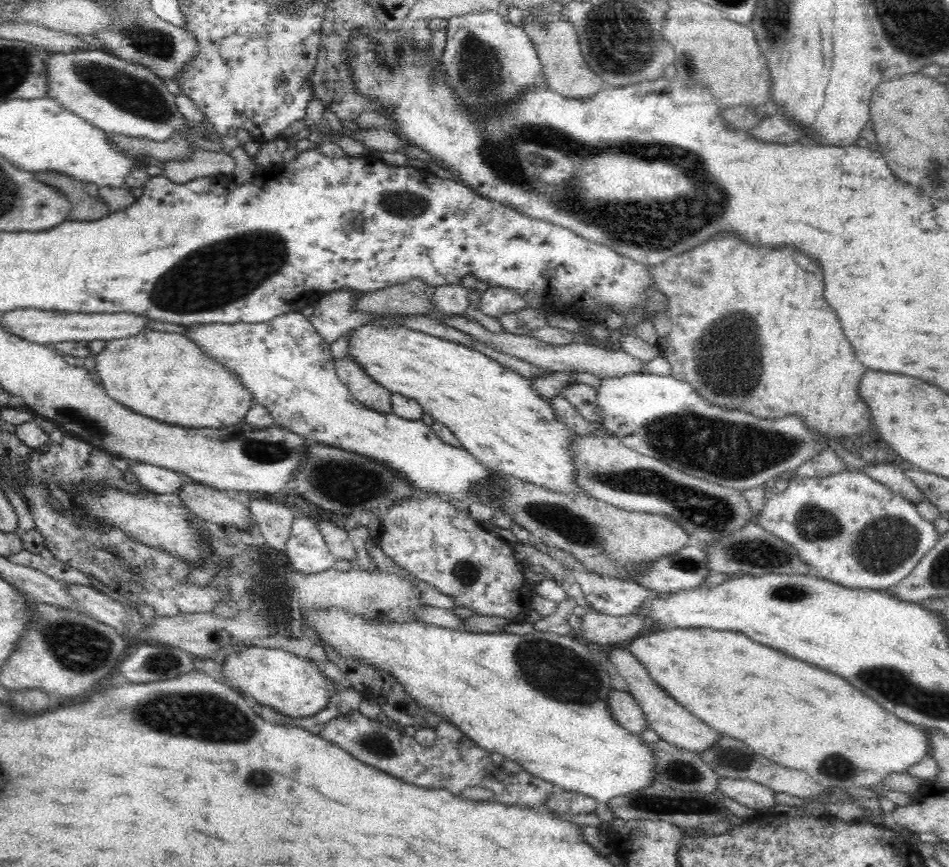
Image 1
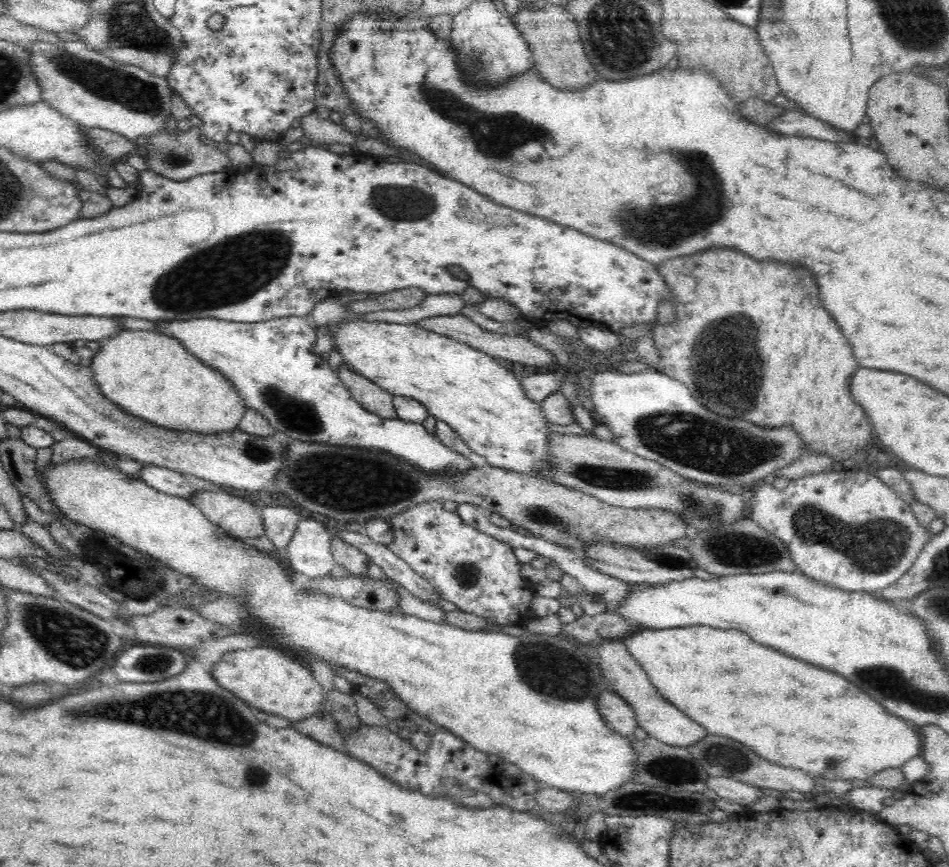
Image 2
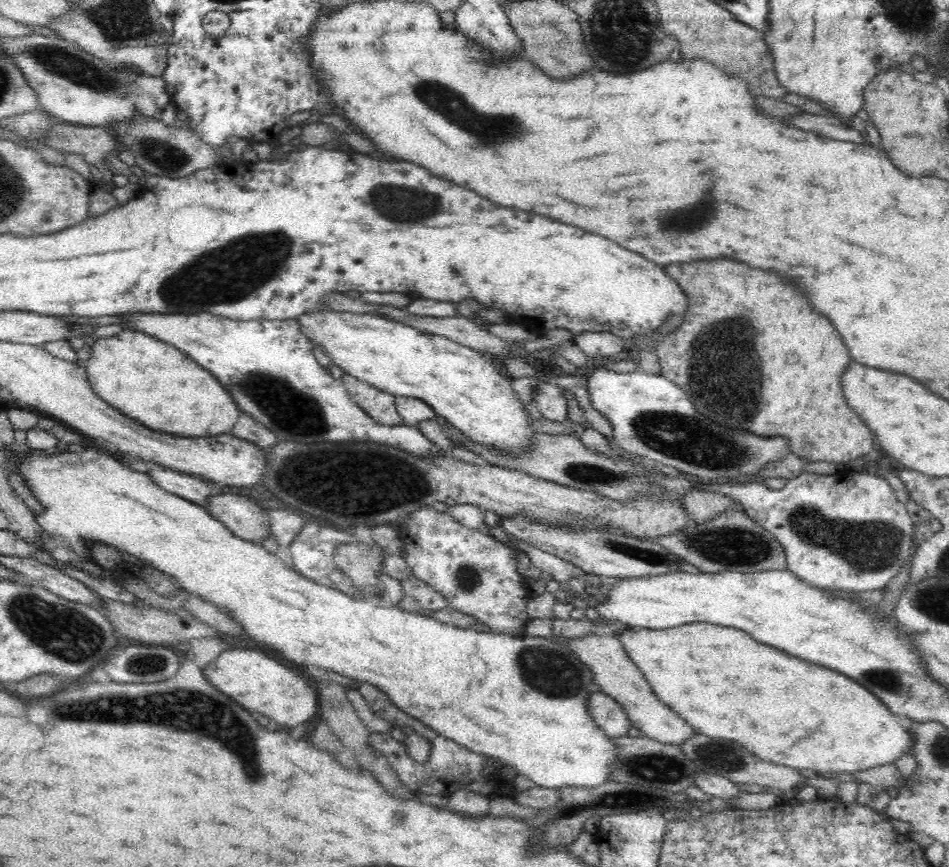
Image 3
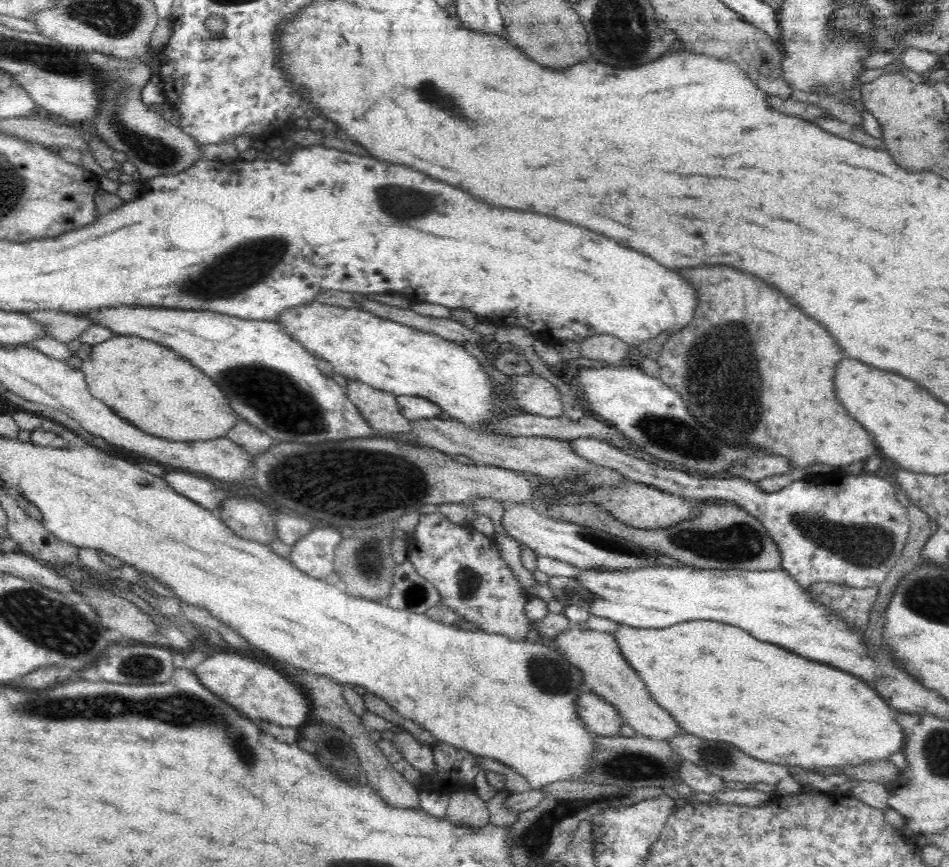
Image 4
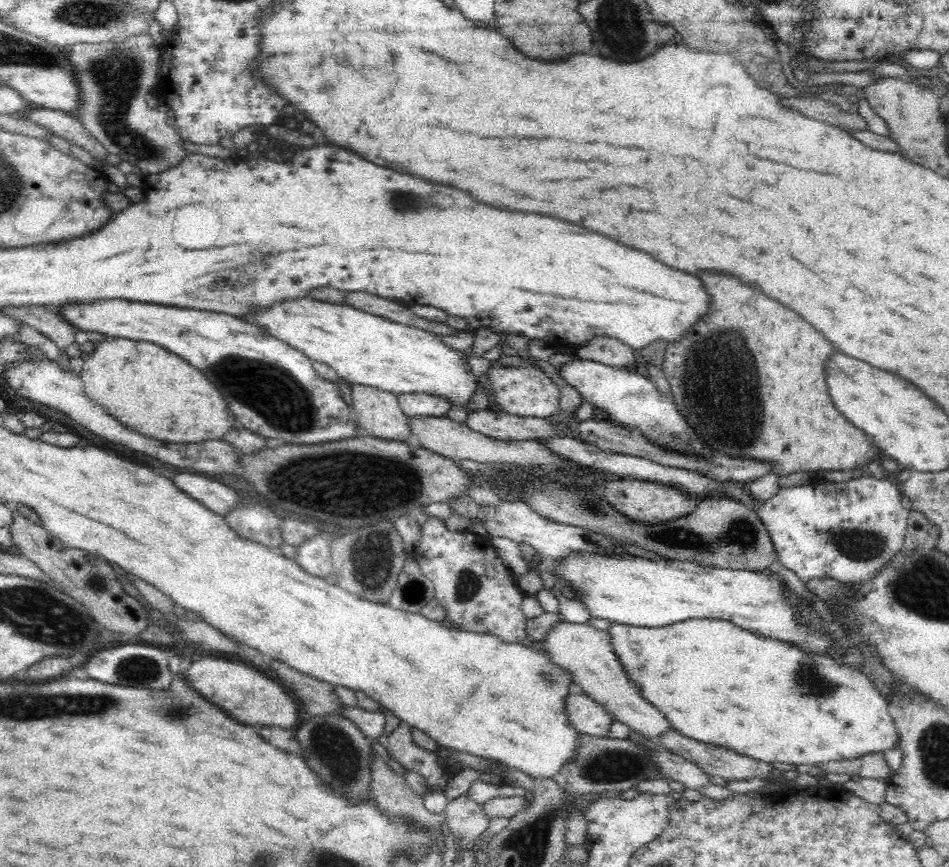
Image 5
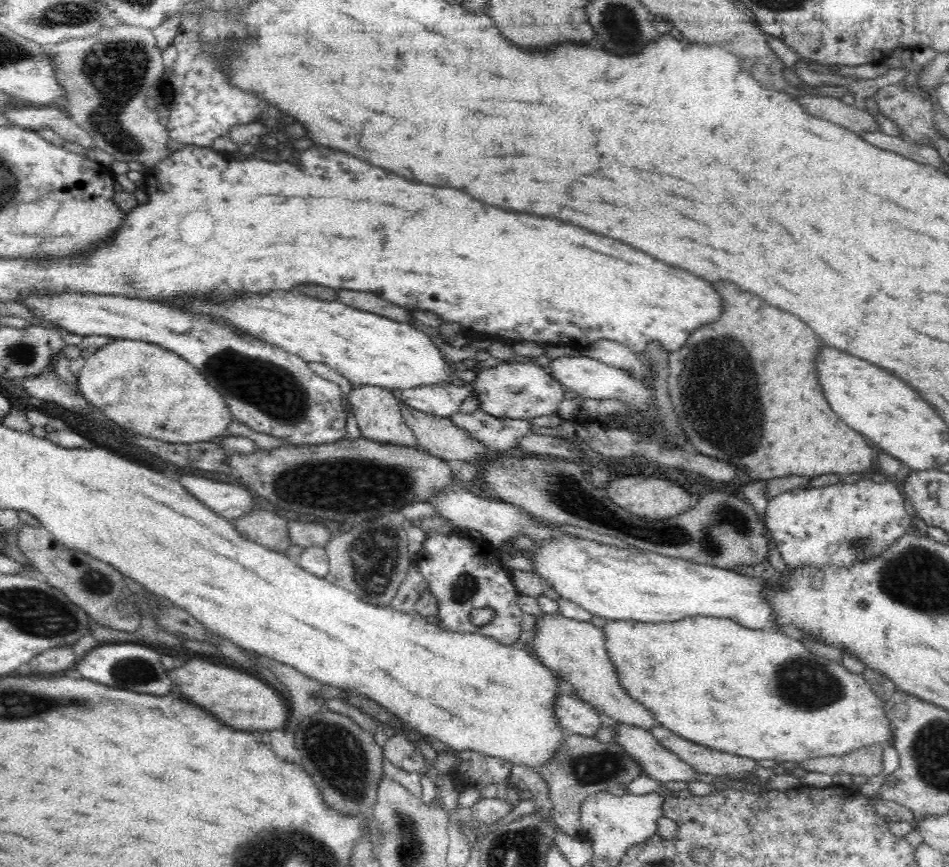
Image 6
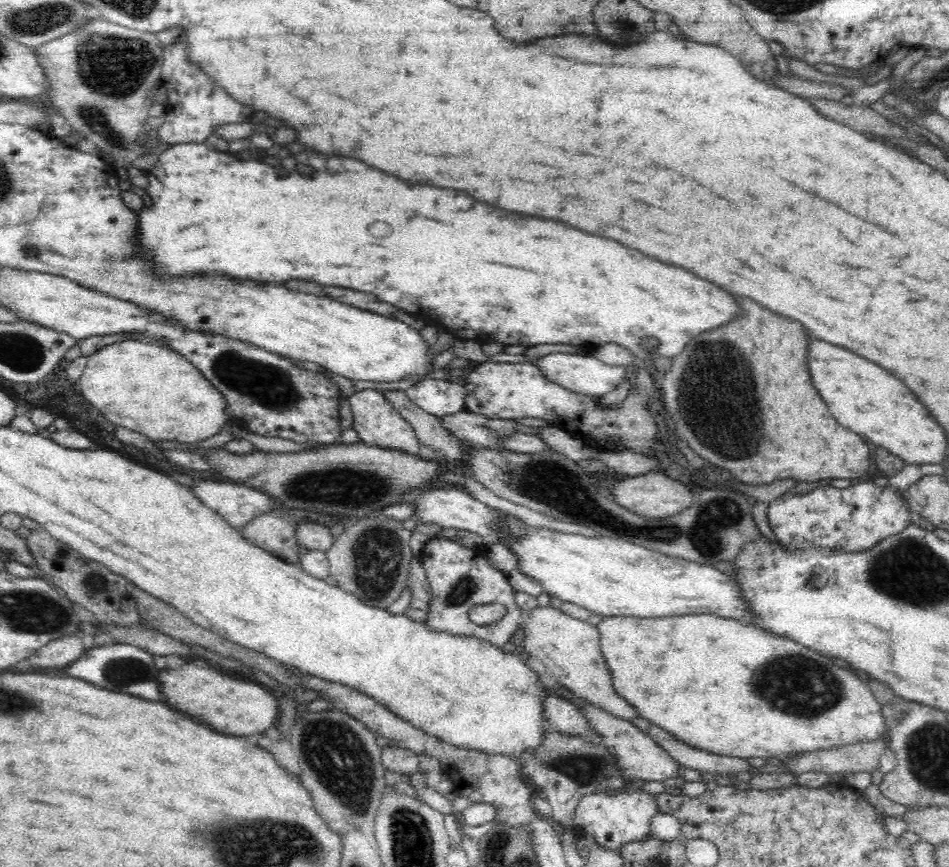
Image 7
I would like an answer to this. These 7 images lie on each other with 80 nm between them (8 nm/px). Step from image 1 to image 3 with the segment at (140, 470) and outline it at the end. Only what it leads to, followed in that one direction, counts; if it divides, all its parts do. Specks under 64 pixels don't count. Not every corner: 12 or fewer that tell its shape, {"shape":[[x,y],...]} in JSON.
{"shape":[[152,465],[158,487],[200,506],[213,495],[206,480]]}

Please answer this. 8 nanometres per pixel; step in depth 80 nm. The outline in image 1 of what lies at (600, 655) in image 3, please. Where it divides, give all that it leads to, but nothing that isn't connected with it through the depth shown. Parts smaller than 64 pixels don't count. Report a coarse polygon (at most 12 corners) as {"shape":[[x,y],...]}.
{"shape":[[626,645],[608,661],[640,703],[648,728],[704,752],[720,734],[684,710]]}

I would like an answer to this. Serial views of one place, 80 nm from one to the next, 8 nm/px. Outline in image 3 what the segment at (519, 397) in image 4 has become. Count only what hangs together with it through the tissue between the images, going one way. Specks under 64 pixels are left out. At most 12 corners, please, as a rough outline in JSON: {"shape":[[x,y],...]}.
{"shape":[[541,383],[534,392],[537,413],[568,421],[563,388]]}

